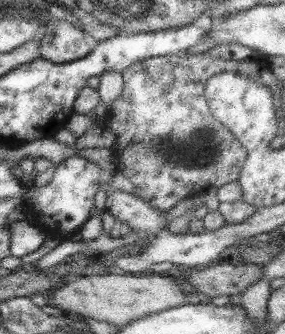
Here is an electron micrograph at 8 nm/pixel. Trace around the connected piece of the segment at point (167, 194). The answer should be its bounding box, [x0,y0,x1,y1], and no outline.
[107,53,262,212]

